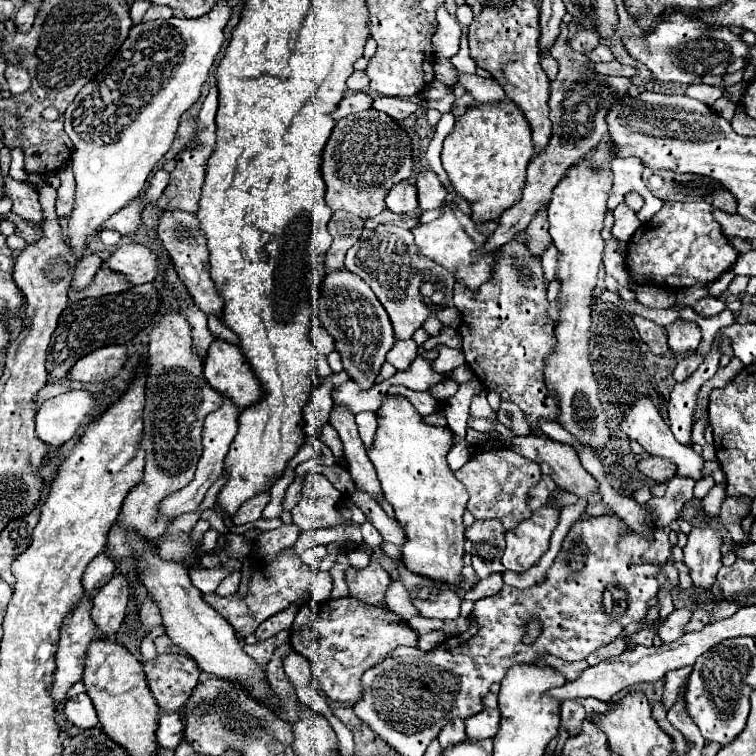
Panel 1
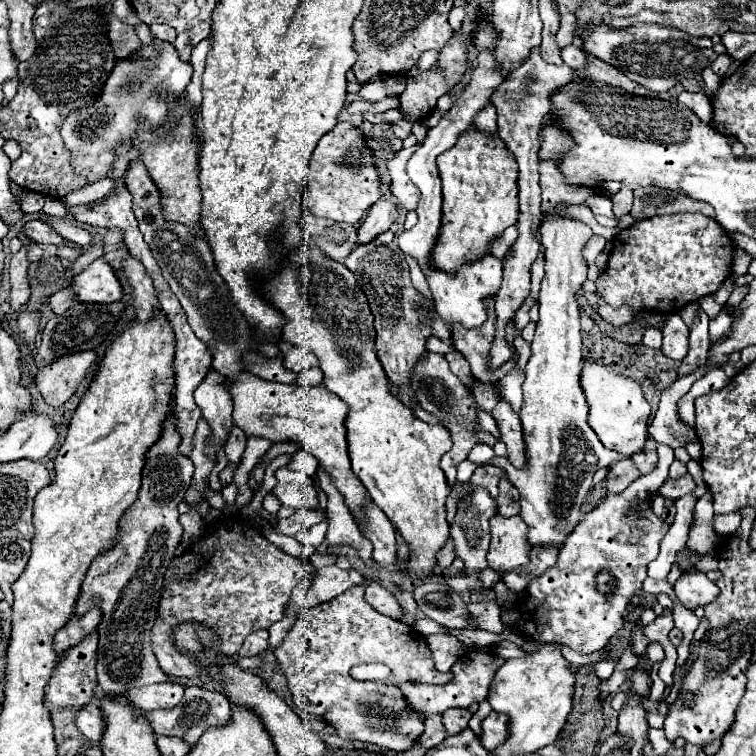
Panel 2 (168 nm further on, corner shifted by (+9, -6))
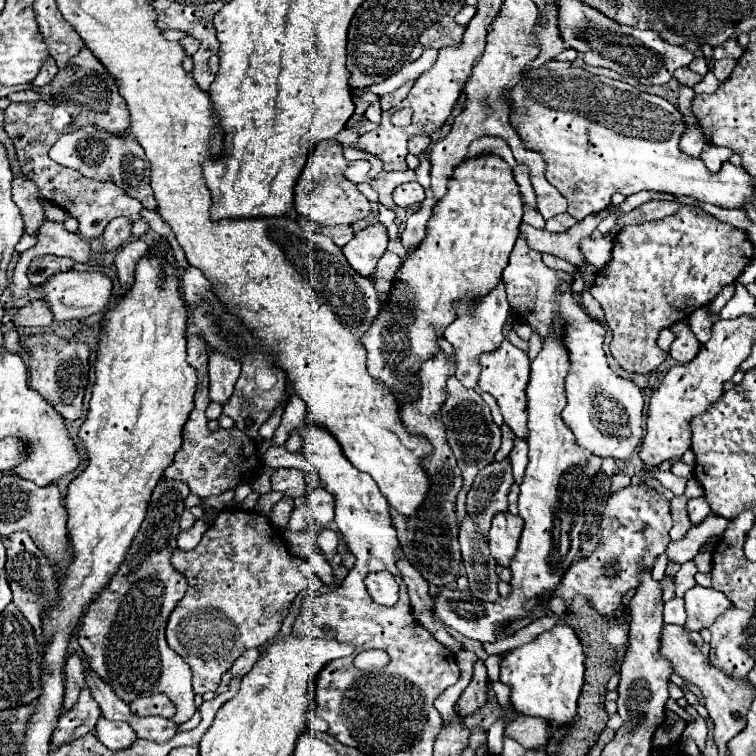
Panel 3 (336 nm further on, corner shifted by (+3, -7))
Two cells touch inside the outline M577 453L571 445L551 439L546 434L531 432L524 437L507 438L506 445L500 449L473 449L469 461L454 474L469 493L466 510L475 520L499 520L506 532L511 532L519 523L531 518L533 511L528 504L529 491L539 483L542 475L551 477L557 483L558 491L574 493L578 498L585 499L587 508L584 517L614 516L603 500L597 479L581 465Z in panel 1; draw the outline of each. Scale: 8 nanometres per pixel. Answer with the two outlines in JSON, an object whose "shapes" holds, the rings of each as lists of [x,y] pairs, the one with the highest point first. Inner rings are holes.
{"shapes":[[[[533,432],[524,437],[509,437],[506,439],[506,445],[510,450],[522,453],[523,457],[527,457],[527,459],[539,464],[542,474],[545,476],[548,475],[557,483],[558,491],[574,493],[578,498],[585,499],[587,508],[584,511],[584,517],[615,515],[606,502],[604,502],[602,493],[599,491],[597,479],[581,465],[581,461],[577,455],[578,452],[571,445],[551,439],[546,434],[536,434]]],[[[507,445],[492,450],[473,449],[469,461],[454,474],[469,493],[466,510],[475,520],[499,520],[506,532],[531,518],[533,511],[528,504],[529,491],[543,475],[539,464],[523,457],[522,453],[510,450]]]]}

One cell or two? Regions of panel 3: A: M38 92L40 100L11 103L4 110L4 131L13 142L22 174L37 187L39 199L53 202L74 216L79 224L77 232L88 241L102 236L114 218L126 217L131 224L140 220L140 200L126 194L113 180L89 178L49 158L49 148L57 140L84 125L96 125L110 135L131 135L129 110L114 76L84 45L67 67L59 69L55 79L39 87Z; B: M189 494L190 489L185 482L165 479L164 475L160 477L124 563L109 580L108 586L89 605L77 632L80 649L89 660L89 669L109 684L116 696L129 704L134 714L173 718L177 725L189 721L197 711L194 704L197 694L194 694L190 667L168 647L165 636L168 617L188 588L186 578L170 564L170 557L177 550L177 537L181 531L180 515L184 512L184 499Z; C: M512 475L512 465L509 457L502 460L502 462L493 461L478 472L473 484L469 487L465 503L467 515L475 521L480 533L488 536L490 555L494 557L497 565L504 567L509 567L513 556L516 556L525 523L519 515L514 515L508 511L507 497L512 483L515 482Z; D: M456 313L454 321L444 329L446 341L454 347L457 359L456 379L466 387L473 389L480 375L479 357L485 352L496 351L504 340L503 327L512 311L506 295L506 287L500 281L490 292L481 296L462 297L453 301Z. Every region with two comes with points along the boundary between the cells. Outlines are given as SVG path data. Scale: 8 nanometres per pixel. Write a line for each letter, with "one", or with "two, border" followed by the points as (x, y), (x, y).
A: one
B: two, border (128, 703), (140, 696), (161, 692), (175, 705), (174, 717)
C: two, border (507, 511), (498, 512), (491, 518), (488, 535)
D: one

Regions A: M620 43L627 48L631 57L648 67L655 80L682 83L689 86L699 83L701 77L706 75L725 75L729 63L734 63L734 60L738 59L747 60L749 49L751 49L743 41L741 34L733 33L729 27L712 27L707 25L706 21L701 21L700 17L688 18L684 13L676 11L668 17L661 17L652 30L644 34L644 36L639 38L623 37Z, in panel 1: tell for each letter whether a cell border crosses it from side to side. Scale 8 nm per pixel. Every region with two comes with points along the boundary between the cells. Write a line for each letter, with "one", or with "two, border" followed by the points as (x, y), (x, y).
A: one

